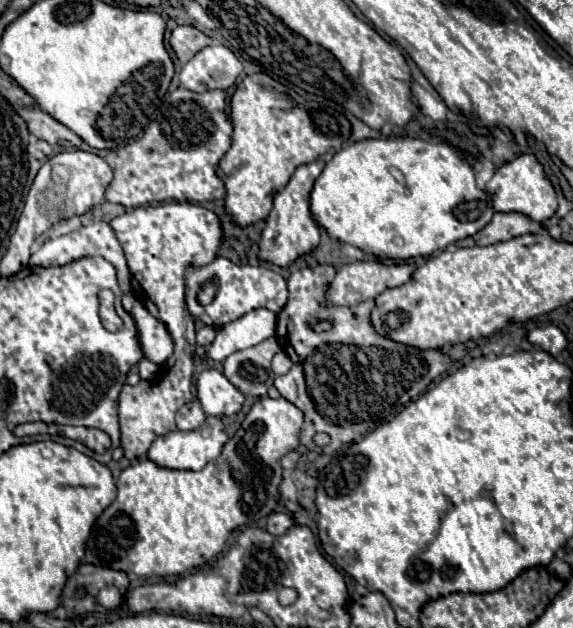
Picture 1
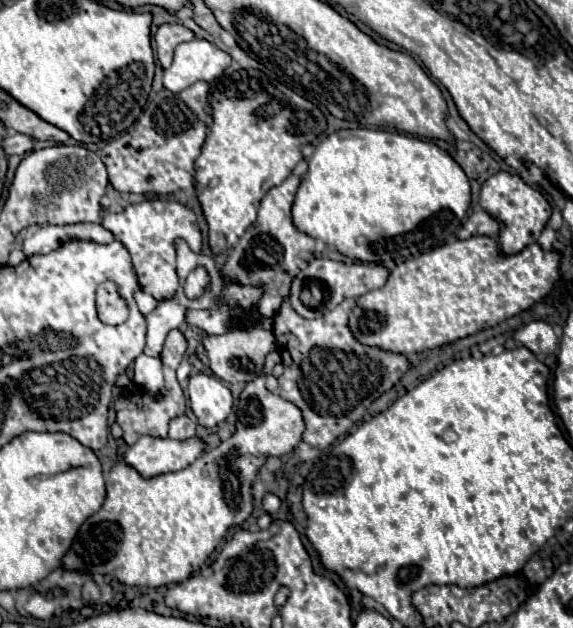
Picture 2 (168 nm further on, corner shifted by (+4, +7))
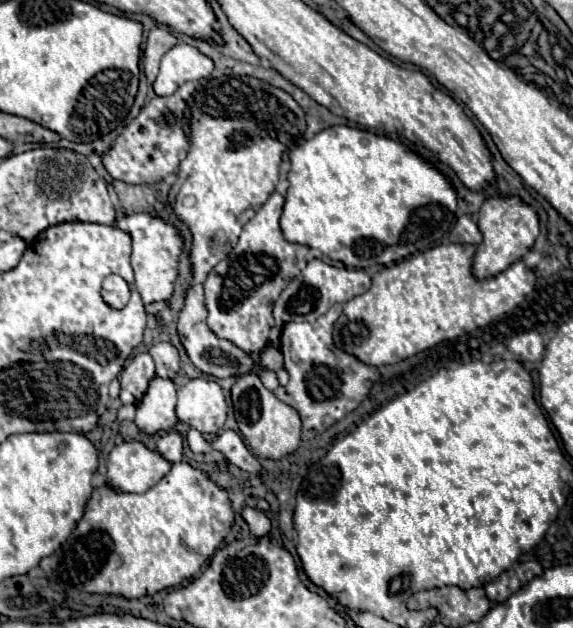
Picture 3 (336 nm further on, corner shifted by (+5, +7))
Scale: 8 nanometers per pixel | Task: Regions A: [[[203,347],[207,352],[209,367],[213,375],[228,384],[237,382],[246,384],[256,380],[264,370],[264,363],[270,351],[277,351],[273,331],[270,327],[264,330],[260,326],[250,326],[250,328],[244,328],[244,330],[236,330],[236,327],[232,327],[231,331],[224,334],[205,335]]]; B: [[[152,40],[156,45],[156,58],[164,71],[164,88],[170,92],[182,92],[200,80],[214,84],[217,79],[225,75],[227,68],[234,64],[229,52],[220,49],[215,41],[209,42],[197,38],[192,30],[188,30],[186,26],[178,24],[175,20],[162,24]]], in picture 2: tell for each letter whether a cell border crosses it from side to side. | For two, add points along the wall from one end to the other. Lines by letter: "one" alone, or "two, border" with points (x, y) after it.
A: one
B: two, border (196, 37), (181, 42), (174, 49), (169, 66), (163, 69)

